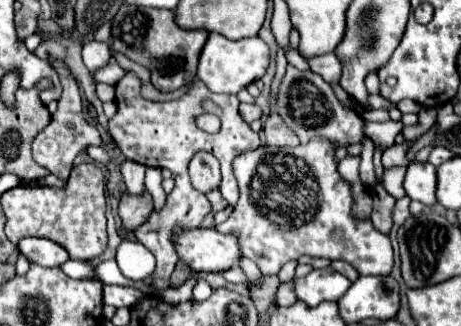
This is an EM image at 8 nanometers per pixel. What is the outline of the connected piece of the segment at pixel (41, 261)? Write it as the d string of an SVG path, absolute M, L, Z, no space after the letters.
M26 237L18 243L18 249L30 263L42 267L60 267L64 261L68 261L68 253L50 239Z

